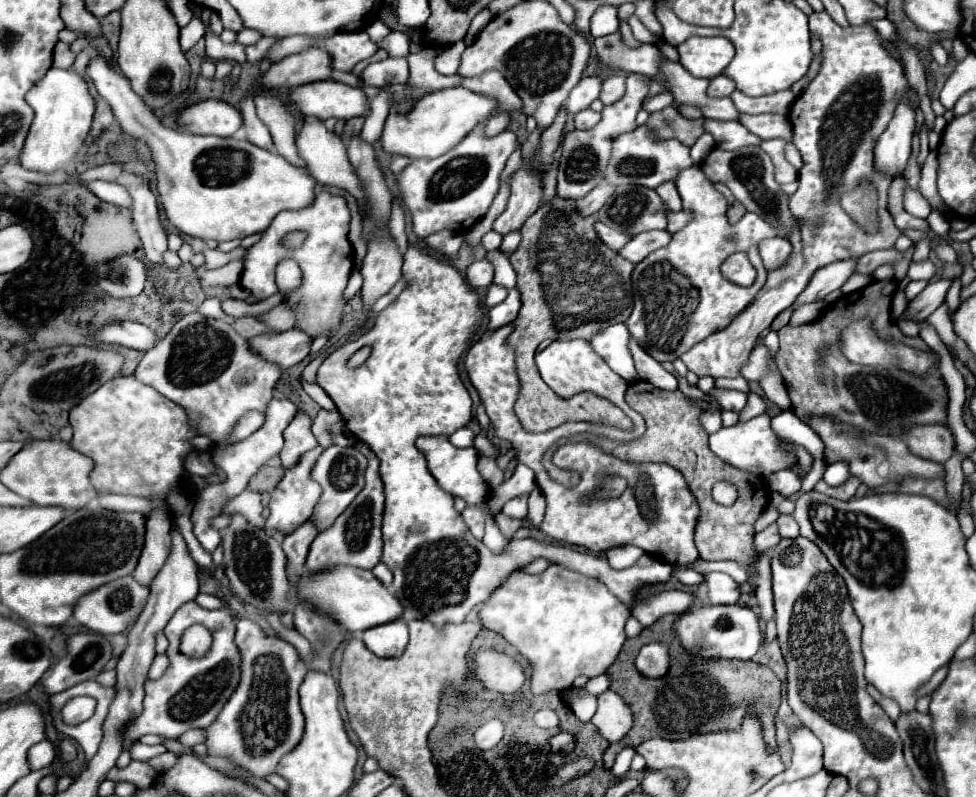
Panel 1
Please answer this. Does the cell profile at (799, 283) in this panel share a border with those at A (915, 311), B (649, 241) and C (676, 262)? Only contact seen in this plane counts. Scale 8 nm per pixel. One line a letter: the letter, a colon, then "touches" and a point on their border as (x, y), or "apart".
A: apart
B: apart
C: touches (732, 319)

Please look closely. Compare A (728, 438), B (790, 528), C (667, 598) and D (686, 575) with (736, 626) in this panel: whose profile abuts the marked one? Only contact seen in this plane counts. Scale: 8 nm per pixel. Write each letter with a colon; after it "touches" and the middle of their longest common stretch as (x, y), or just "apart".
A: apart
B: apart
C: touches (686, 609)
D: apart

